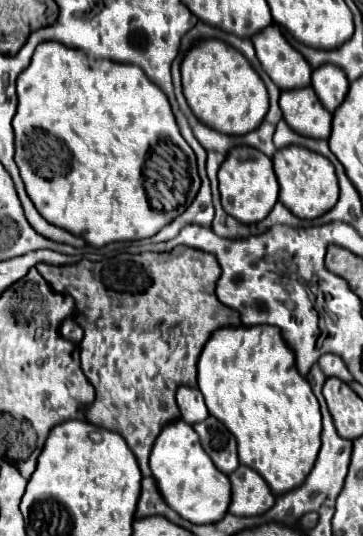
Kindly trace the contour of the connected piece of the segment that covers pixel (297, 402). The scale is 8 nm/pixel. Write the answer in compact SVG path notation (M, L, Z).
M237 326L237 328L221 328L217 330L205 344L201 356L199 356L199 390L205 398L205 404L209 408L209 414L211 416L217 416L219 422L225 424L225 428L235 436L237 440L237 446L239 446L239 462L243 466L249 466L253 470L257 470L265 482L269 484L269 488L273 490L275 496L279 494L285 494L297 486L301 486L301 482L305 482L307 474L311 472L315 460L317 460L317 454L319 454L319 446L321 446L321 440L319 440L319 434L321 434L321 412L319 412L319 402L315 398L315 394L311 392L311 386L309 382L297 372L295 368L295 358L293 358L293 352L289 350L289 346L285 344L283 336L281 336L281 330L277 326Z

